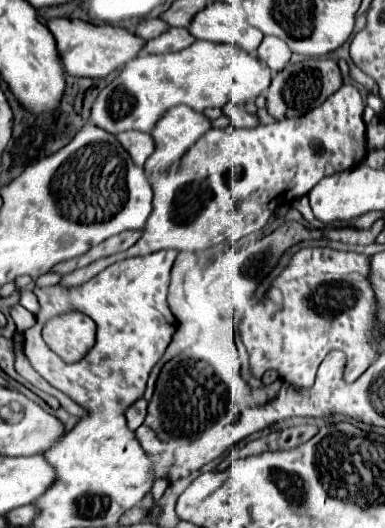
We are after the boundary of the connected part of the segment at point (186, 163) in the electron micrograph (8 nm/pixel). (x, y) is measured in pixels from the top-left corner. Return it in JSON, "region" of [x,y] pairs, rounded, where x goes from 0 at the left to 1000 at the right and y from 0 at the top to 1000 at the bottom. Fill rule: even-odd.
{"region":[[[894,159],[790,223],[670,235],[660,242],[545,242],[447,322],[390,330],[400,379],[369,451],[322,477],[171,519],[156,542],[208,542],[322,489],[379,485],[426,470],[519,477],[571,458],[613,458],[649,439],[670,439],[727,386],[800,367],[842,333],[930,314],[951,299],[951,235],[940,212],[935,170]],[[540,314],[551,330],[535,326]]]}

